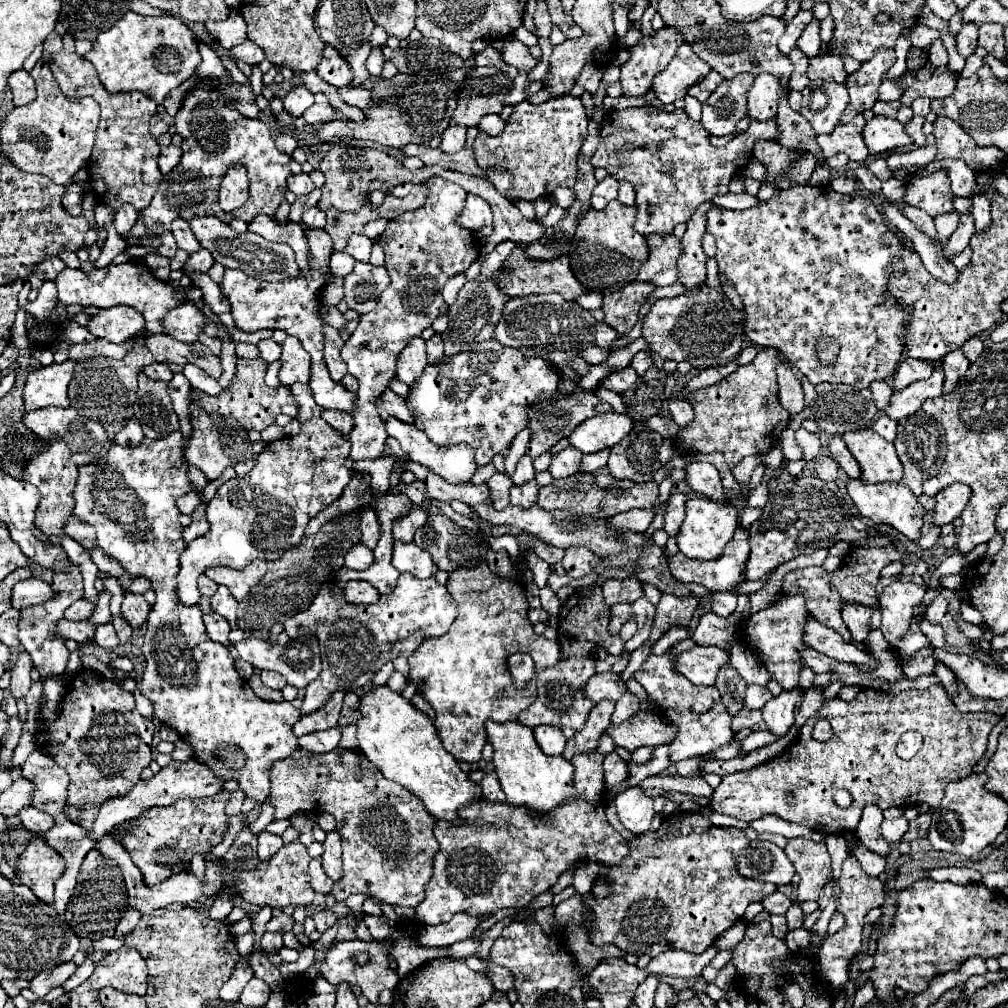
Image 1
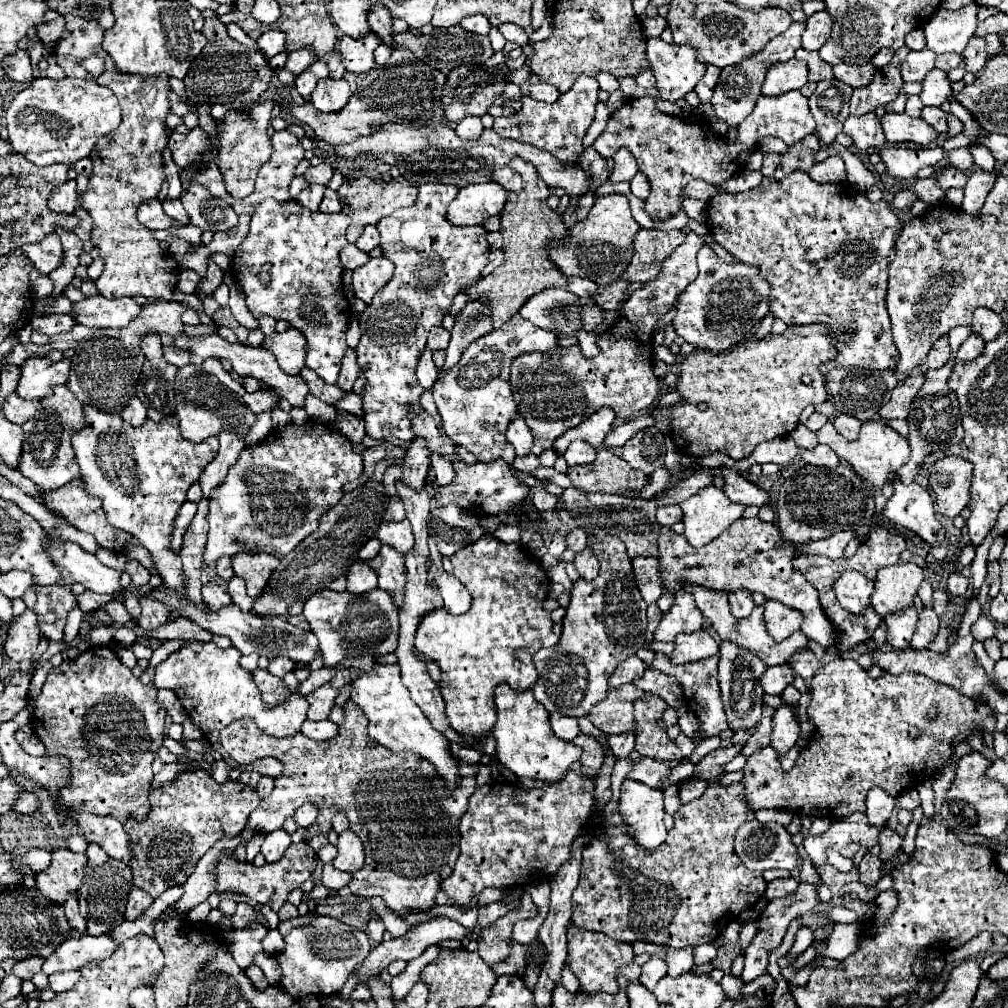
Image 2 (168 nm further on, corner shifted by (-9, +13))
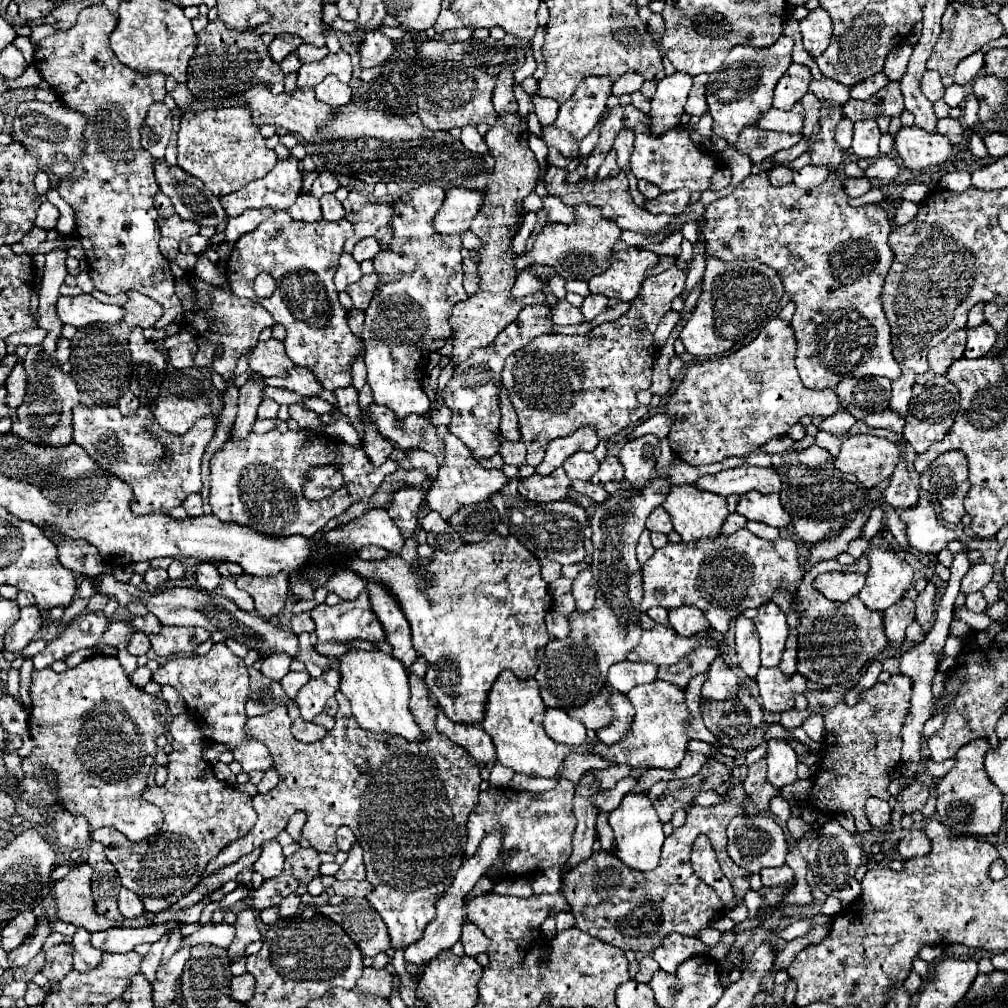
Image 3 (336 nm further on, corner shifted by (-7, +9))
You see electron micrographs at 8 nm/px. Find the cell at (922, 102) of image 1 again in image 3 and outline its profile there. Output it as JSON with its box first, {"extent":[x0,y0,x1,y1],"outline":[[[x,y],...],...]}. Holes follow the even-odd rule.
{"extent":[920,71,944,101],"outline":[[[926,71],[922,81],[920,81],[920,89],[922,93],[930,99],[930,101],[938,101],[944,97],[944,87],[940,81],[940,75],[936,71]]]}

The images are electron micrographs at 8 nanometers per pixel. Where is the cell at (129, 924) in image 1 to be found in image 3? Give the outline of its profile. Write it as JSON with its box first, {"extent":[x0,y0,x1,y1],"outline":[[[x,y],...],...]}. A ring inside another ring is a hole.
{"extent":[118,887,144,919],"outline":[[[122,887],[120,895],[118,895],[118,911],[126,919],[134,919],[134,917],[140,917],[144,913],[144,905],[140,903],[140,899],[132,891]]]}

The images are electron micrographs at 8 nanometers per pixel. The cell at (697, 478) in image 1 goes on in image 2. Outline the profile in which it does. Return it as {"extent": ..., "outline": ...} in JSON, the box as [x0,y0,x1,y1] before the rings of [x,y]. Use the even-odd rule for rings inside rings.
{"extent":[720,467,772,507],"outline":[[[720,467],[720,475],[724,479],[724,493],[728,495],[730,501],[742,503],[742,505],[758,505],[758,507],[772,501],[770,493],[758,489],[754,483],[750,483],[736,471],[728,467]]]}

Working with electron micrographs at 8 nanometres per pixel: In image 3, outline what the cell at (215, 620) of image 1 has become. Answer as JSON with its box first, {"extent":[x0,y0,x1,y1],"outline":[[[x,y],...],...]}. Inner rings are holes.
{"extent":[196,563,222,593],"outline":[[[198,563],[198,567],[196,567],[196,581],[198,581],[200,589],[210,593],[210,591],[214,591],[220,585],[220,579],[222,577],[220,577],[216,565],[212,565],[212,563]]]}

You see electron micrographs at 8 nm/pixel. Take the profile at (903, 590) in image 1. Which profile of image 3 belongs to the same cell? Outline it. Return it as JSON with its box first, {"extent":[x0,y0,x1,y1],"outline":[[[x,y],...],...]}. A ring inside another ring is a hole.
{"extent":[848,539,912,611],"outline":[[[856,539],[850,543],[850,549],[848,553],[852,557],[868,557],[868,563],[870,563],[870,569],[866,573],[866,583],[862,587],[862,591],[858,593],[860,601],[868,607],[868,609],[874,609],[874,611],[886,611],[890,605],[894,605],[898,599],[904,597],[908,585],[912,583],[912,567],[902,561],[894,551],[890,549],[880,549],[880,547],[874,547],[872,543],[864,541],[864,539]]]}

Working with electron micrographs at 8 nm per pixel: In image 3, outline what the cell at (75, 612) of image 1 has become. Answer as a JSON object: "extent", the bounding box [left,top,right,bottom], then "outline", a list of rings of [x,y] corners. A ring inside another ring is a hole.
{"extent":[88,593,108,613],"outline":[[[96,593],[96,595],[90,597],[88,609],[90,609],[92,613],[102,613],[102,609],[104,609],[106,603],[108,603],[108,595],[106,595],[106,593]]]}

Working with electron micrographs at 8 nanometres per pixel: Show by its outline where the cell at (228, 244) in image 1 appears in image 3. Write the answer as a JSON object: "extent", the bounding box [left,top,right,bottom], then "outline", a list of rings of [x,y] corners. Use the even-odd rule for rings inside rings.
{"extent":[154,159,228,227],"outline":[[[154,159],[154,175],[160,191],[170,197],[176,213],[182,219],[212,227],[228,219],[220,207],[218,197],[212,195],[200,179],[192,177],[178,165],[168,167],[164,159]]]}

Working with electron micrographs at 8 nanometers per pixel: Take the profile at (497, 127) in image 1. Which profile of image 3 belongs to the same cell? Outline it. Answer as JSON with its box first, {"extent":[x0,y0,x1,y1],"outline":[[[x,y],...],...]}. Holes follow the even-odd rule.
{"extent":[492,71,518,115],"outline":[[[502,71],[496,77],[496,85],[492,91],[492,103],[498,115],[506,115],[506,113],[518,113],[518,103],[514,99],[512,93],[514,87],[514,77],[510,71]]]}

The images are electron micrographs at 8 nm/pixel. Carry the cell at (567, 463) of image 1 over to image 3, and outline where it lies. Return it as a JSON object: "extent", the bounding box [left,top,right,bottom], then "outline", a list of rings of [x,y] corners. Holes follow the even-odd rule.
{"extent":[564,453,598,481],"outline":[[[576,453],[570,455],[568,461],[564,463],[564,471],[572,481],[590,481],[590,477],[598,471],[598,461],[594,457],[594,453]]]}

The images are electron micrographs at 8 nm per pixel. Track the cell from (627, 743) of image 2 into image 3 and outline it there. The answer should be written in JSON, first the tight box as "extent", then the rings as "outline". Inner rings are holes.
{"extent":[596,689,634,745],"outline":[[[612,689],[610,699],[608,699],[608,705],[612,707],[614,717],[612,717],[612,721],[610,721],[604,729],[596,731],[596,735],[598,735],[600,741],[612,745],[612,743],[620,741],[624,735],[628,735],[630,723],[632,723],[632,715],[634,715],[634,709],[632,709],[628,697],[626,697],[624,693],[616,691],[616,689]]]}

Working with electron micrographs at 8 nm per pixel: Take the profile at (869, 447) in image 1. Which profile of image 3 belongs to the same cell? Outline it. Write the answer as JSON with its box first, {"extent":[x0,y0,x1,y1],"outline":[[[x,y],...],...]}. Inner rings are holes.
{"extent":[834,435,898,489],"outline":[[[852,435],[834,457],[834,467],[842,473],[856,475],[866,489],[872,489],[890,479],[898,457],[898,447],[888,439],[874,435]]]}

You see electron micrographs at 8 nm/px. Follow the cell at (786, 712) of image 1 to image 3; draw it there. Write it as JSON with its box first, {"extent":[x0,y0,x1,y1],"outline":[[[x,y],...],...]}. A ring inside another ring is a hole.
{"extent":[766,739,798,789],"outline":[[[770,739],[766,761],[768,761],[768,781],[774,787],[780,789],[784,785],[798,781],[798,775],[796,775],[798,757],[790,747],[790,743],[782,739]]]}

